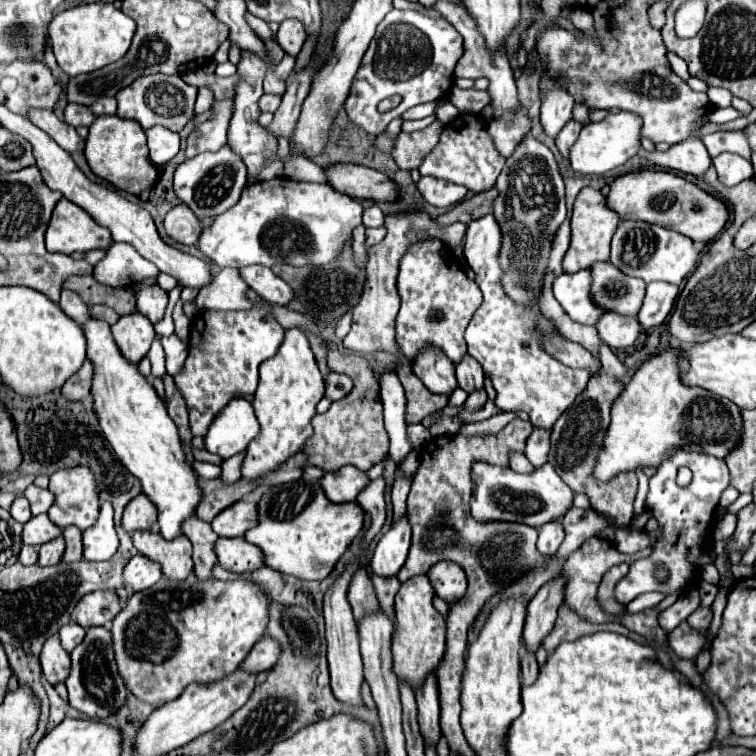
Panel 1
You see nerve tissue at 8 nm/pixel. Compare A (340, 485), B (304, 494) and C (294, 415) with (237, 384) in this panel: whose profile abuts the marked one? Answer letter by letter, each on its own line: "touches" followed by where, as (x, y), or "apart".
A: apart
B: apart
C: touches (267, 359)

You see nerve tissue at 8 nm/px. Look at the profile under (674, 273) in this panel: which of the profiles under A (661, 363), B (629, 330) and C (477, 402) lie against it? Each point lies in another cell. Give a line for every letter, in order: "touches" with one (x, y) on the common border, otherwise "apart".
A: apart
B: apart
C: apart

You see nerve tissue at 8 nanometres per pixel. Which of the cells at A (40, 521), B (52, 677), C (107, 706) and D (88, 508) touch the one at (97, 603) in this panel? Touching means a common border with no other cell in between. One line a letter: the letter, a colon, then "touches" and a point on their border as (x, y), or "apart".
A: apart
B: apart
C: touches (97, 625)
D: apart

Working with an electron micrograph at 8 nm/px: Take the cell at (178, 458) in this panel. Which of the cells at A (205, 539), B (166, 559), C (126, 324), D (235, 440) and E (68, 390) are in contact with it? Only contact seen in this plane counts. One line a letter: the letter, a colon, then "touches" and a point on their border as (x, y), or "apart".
A: touches (183, 523)
B: touches (169, 539)
C: touches (119, 349)
D: apart
E: touches (93, 374)

